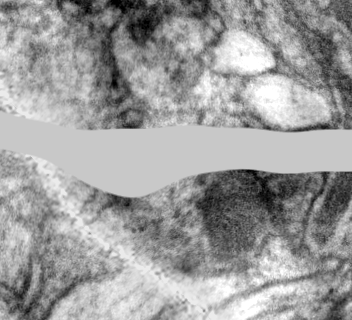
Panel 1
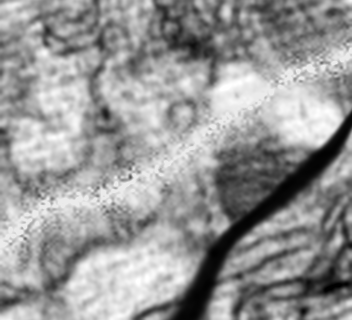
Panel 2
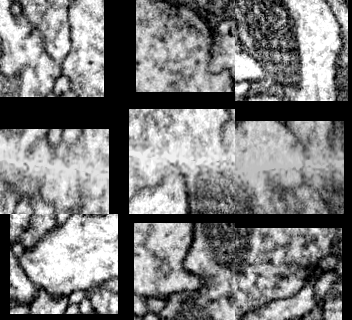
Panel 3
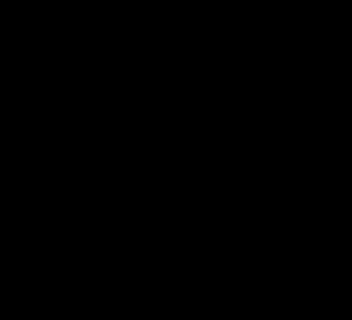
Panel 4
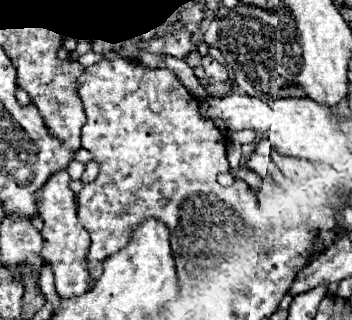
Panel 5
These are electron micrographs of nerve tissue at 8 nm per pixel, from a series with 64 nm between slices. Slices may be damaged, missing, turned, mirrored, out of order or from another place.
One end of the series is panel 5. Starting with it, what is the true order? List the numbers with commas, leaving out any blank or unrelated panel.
5, 3, 2, 1

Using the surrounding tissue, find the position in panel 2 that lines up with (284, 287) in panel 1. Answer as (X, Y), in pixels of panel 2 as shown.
(275, 243)

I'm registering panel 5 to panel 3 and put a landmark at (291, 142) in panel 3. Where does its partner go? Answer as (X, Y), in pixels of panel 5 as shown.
(308, 117)

